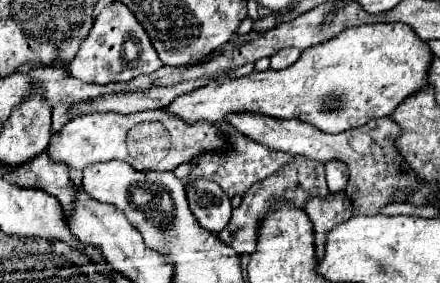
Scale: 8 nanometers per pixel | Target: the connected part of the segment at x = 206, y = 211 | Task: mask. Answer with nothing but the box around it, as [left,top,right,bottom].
[187,179,233,233]

